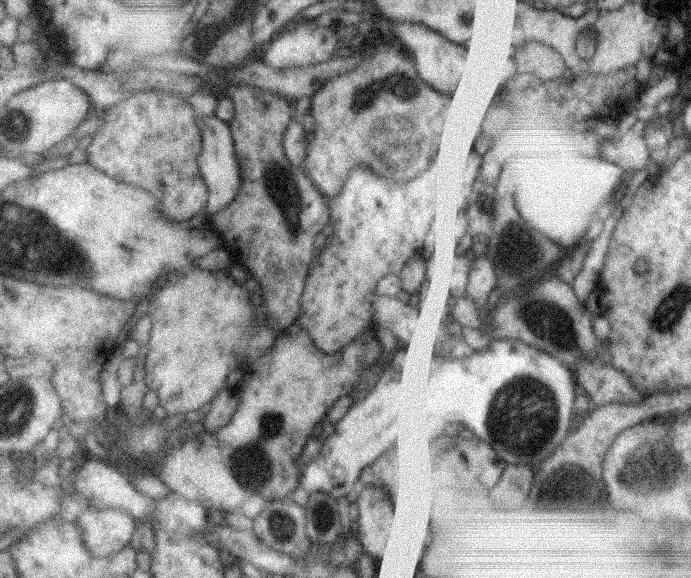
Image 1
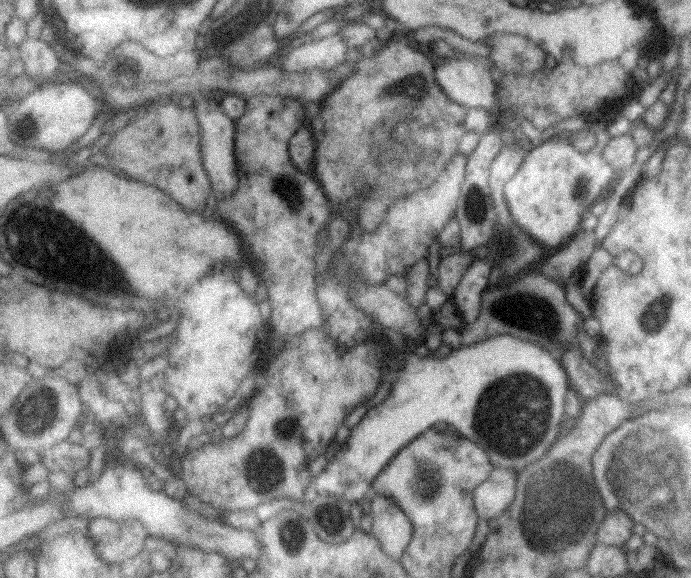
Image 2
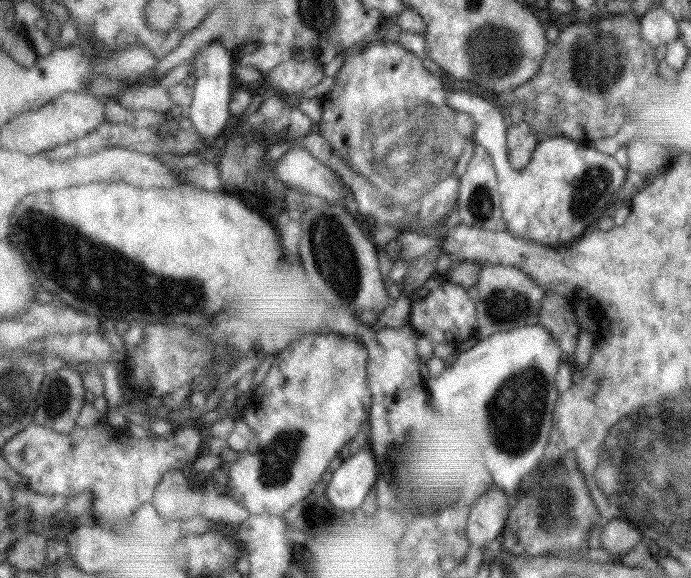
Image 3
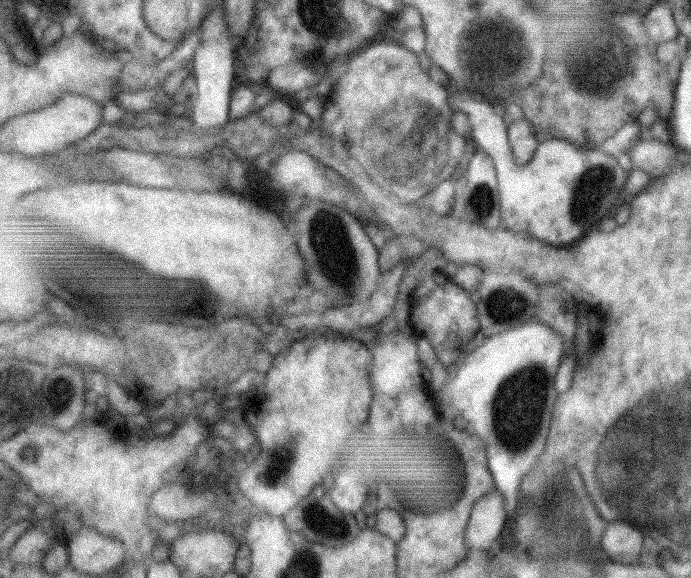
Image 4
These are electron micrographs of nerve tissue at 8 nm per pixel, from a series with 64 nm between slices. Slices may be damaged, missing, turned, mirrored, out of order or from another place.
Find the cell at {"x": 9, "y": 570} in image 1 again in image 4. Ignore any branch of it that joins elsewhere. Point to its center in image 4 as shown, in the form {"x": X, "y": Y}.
{"x": 31, "y": 547}

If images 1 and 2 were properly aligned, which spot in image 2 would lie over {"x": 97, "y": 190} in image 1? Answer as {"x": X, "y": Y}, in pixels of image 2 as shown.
{"x": 110, "y": 192}

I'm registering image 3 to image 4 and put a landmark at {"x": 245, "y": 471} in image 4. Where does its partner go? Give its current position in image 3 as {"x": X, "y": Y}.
{"x": 245, "y": 471}

